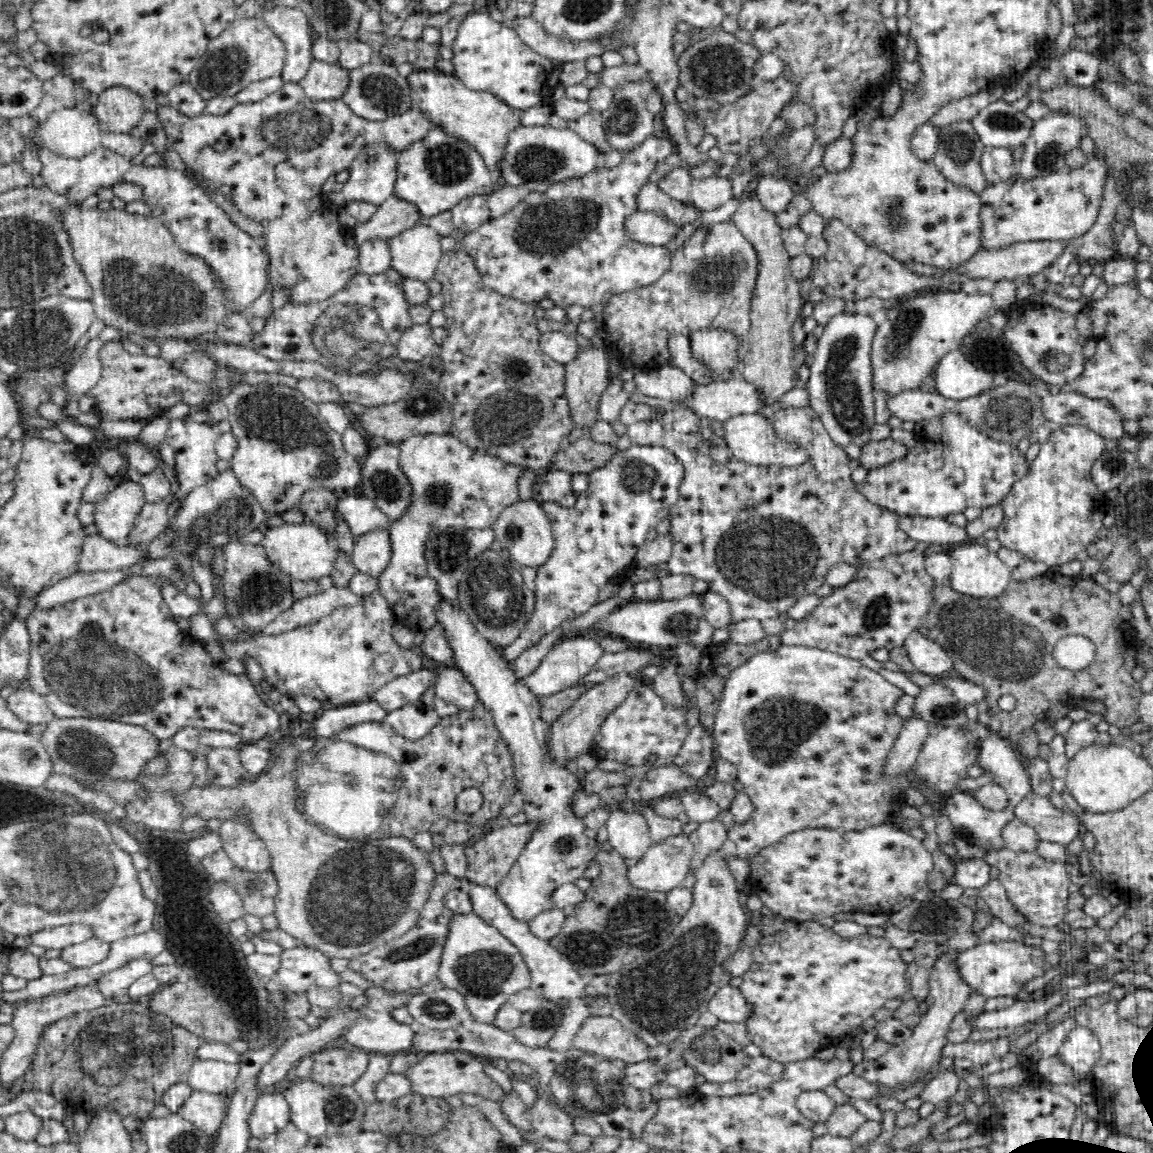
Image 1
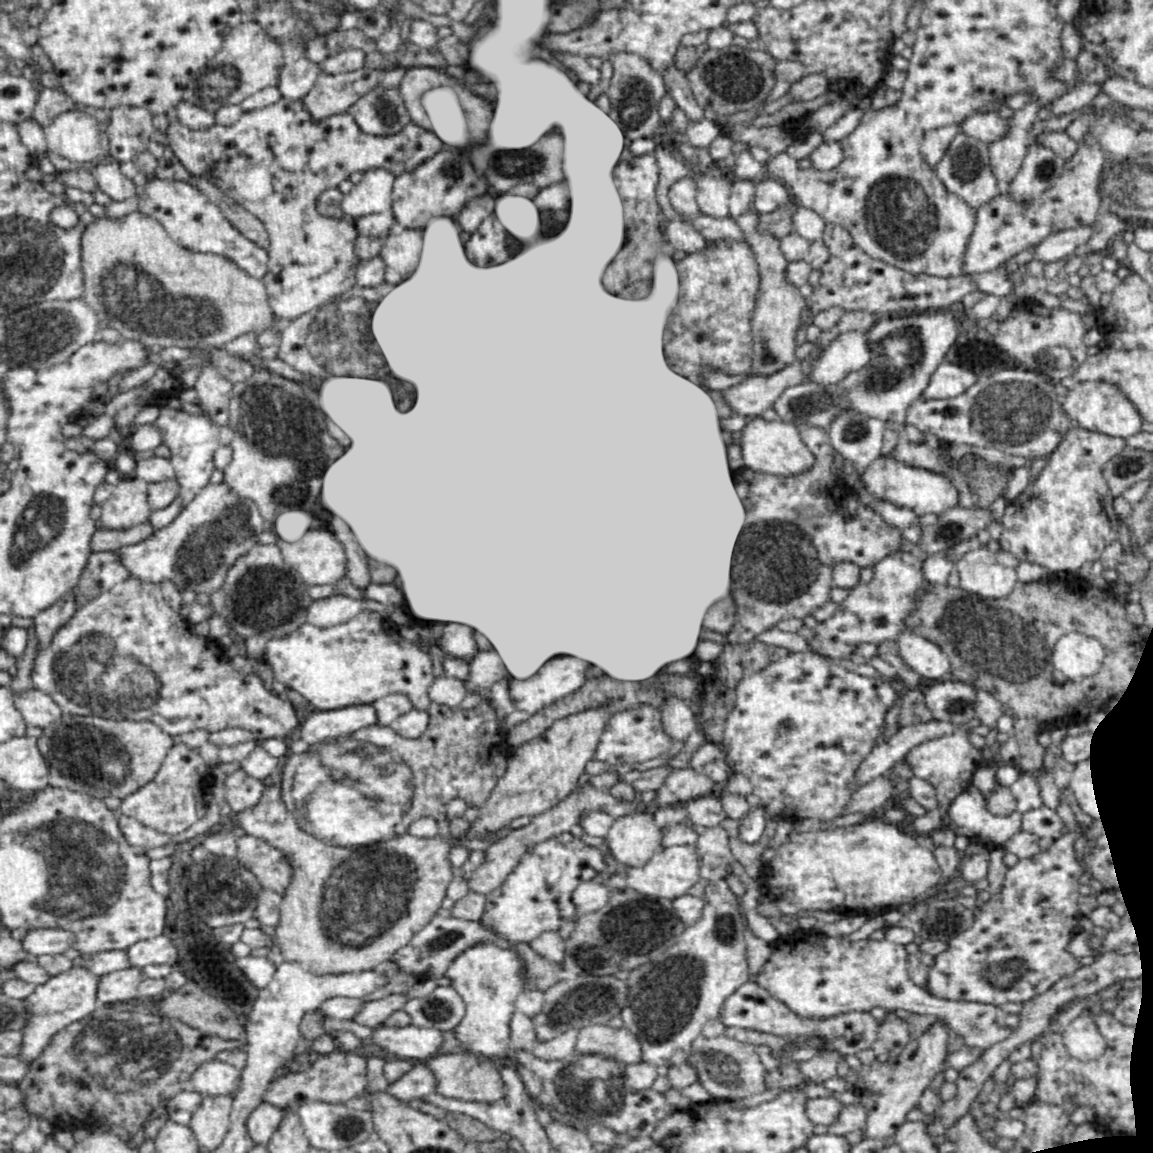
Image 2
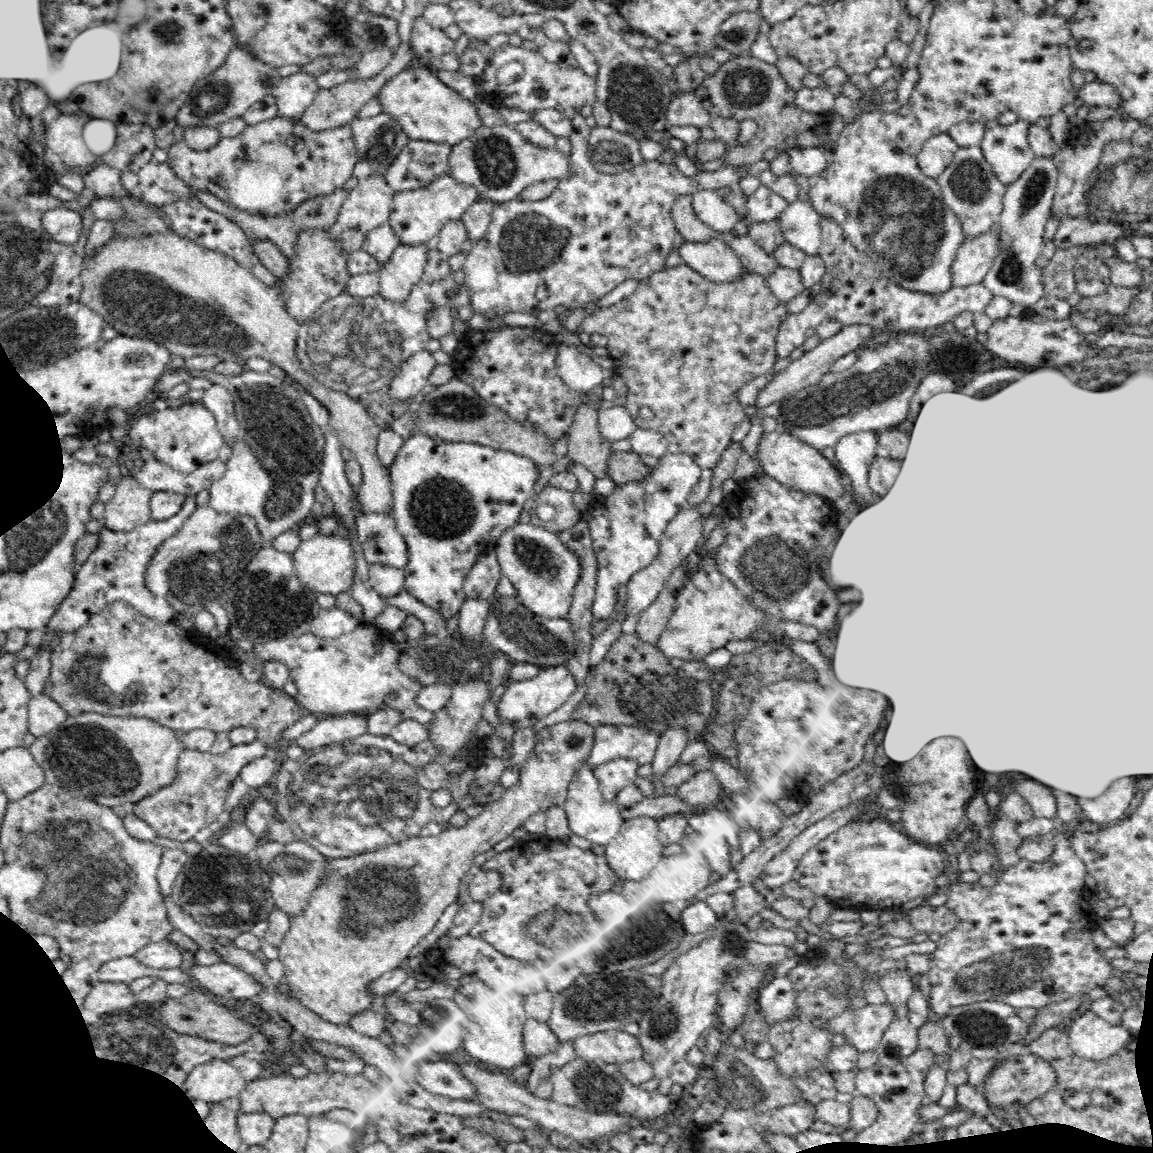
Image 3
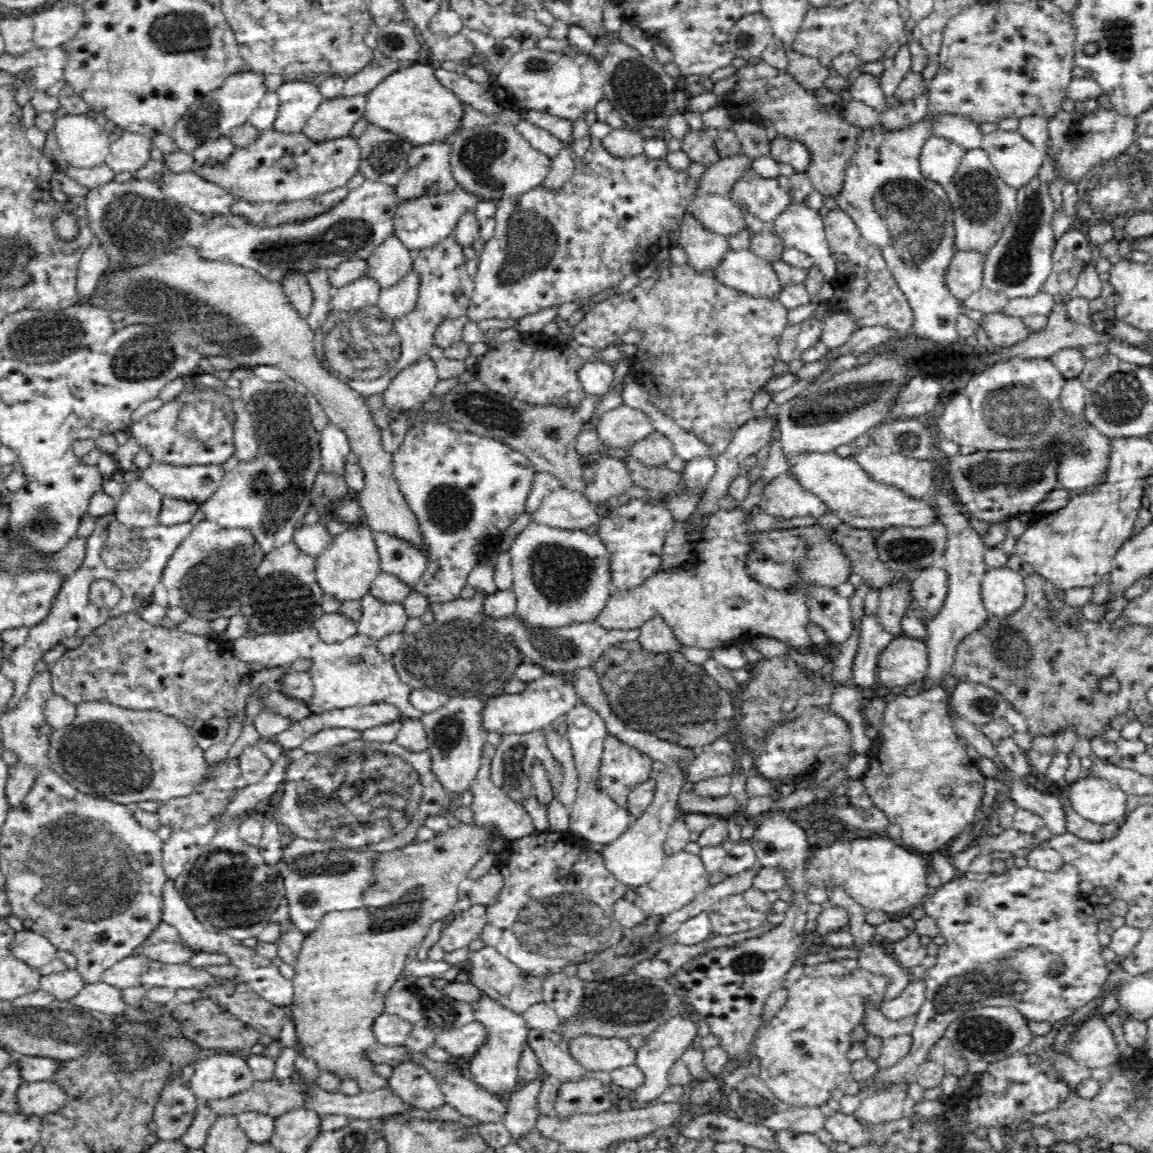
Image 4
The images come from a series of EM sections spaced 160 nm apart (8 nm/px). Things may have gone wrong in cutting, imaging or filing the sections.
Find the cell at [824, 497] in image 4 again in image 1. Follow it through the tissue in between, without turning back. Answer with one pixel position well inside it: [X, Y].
[751, 440]

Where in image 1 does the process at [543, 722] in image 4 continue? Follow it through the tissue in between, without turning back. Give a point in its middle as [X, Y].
[570, 661]

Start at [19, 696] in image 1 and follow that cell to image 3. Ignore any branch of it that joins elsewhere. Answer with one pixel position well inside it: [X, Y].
[45, 716]

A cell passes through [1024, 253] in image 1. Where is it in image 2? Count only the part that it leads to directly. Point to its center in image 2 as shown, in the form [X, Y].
[1059, 246]

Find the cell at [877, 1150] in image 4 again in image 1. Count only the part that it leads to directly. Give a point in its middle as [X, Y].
[904, 1065]

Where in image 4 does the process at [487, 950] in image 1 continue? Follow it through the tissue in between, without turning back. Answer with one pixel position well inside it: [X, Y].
[495, 1067]

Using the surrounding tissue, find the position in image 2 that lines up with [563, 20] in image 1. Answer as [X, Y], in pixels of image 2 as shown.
[563, 20]

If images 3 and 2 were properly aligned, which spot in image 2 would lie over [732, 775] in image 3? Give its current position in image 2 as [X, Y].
[735, 772]

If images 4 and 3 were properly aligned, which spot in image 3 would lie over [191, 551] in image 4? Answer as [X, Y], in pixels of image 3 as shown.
[188, 554]

